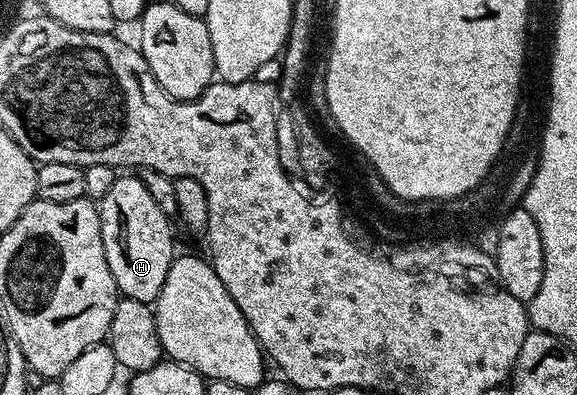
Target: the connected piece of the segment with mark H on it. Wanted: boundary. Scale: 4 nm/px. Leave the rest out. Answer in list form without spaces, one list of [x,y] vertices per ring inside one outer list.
[[[136,175],[134,177],[117,176],[114,187],[110,187],[110,191],[106,191],[104,198],[98,202],[98,212],[102,247],[106,255],[106,263],[110,267],[110,275],[114,275],[117,290],[130,299],[155,302],[162,291],[162,283],[166,283],[166,275],[174,260],[172,229],[168,226],[170,217],[163,213],[158,204],[154,203],[153,195],[150,195],[150,191],[147,190],[141,178]]]

